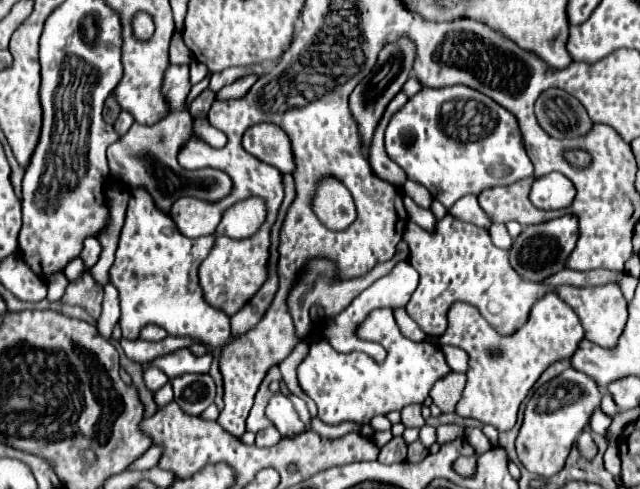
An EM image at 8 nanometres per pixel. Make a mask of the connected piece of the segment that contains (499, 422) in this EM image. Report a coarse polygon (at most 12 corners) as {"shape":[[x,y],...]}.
{"shape":[[553,293],[501,337],[449,309],[439,345],[469,355],[461,417],[513,429],[519,405],[585,329]]}

